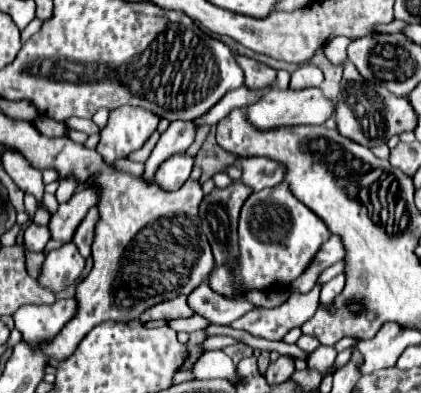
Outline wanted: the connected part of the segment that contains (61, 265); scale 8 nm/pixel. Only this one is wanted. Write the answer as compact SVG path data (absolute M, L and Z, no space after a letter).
M66 242L46 256L42 276L38 278L38 282L40 286L56 292L72 284L82 274L82 270L84 270L84 258L80 256L76 244Z

